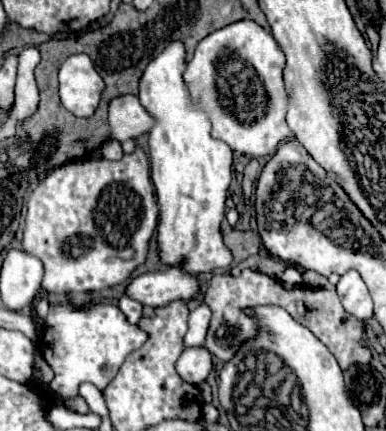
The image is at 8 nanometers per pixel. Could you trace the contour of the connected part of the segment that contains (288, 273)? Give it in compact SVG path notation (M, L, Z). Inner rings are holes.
M295 266L287 268L287 270L283 272L283 276L281 276L281 282L283 282L283 286L285 286L285 288L301 286L301 284L303 284L303 280L301 280L301 272L299 272L299 268L295 268Z

